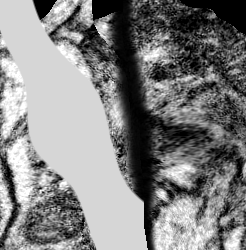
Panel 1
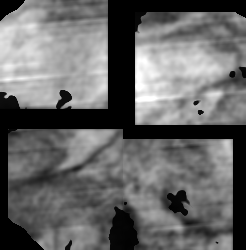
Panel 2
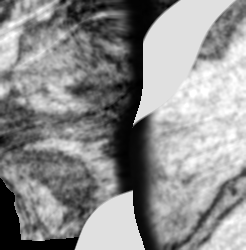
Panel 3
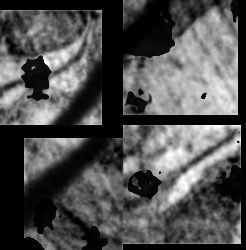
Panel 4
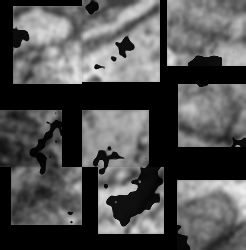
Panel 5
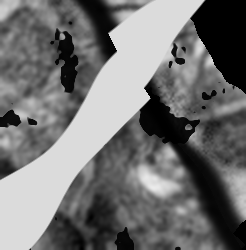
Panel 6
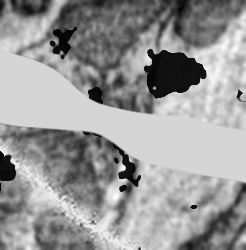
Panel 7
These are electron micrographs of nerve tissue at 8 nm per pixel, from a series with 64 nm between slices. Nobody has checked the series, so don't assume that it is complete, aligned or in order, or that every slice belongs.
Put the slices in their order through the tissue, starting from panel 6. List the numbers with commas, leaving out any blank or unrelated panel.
6, 1, 4, 5, 2, 7, 3

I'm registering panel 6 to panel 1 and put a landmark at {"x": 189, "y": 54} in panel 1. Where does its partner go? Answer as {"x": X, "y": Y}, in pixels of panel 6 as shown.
{"x": 8, "y": 148}

